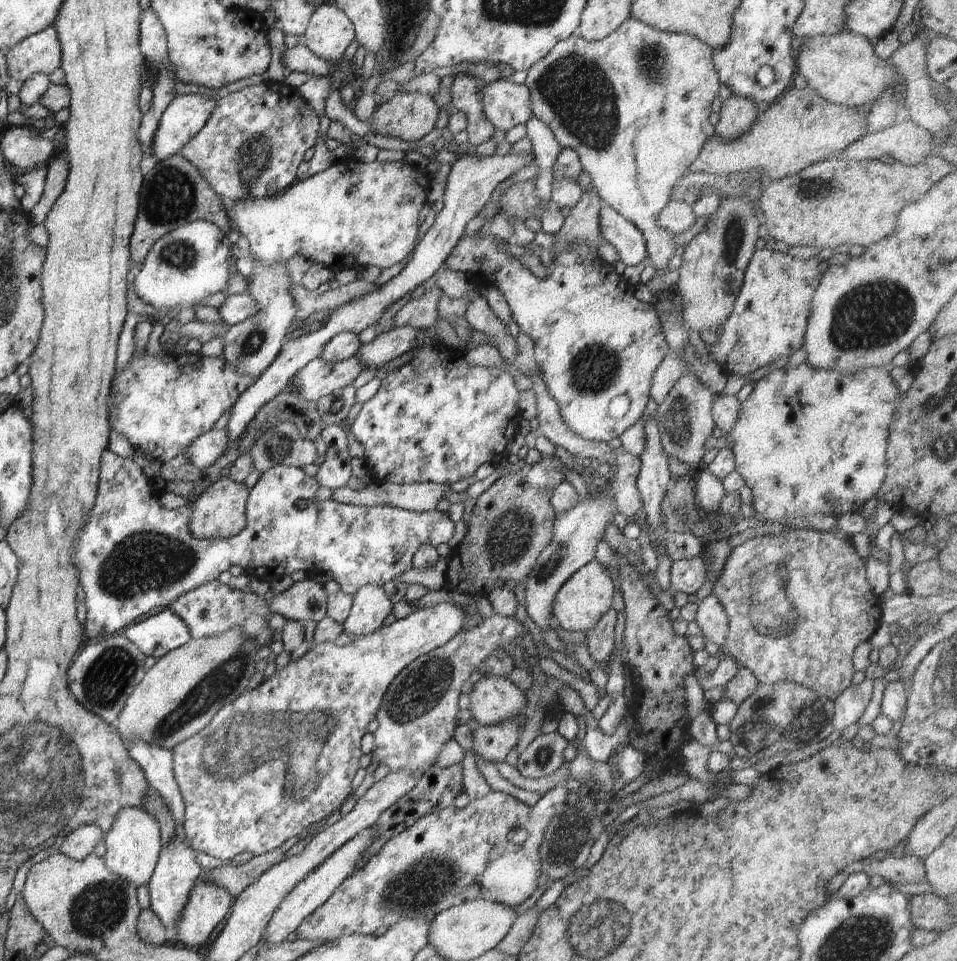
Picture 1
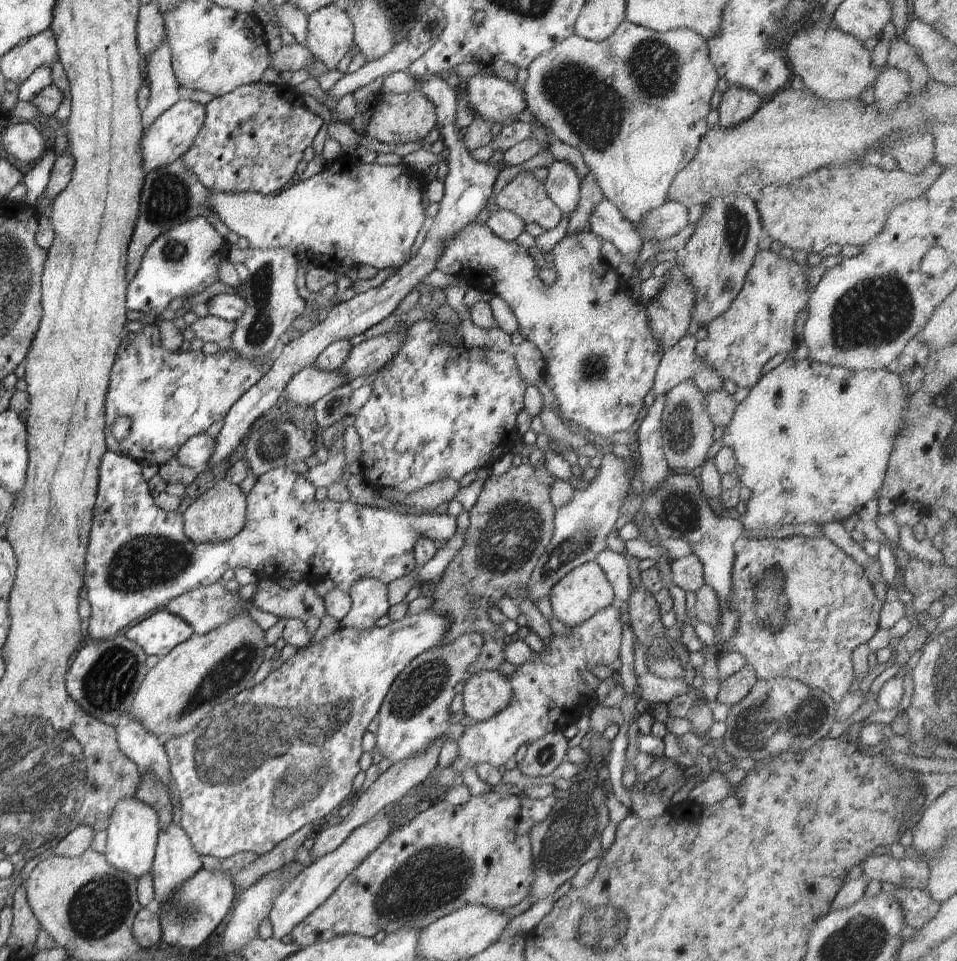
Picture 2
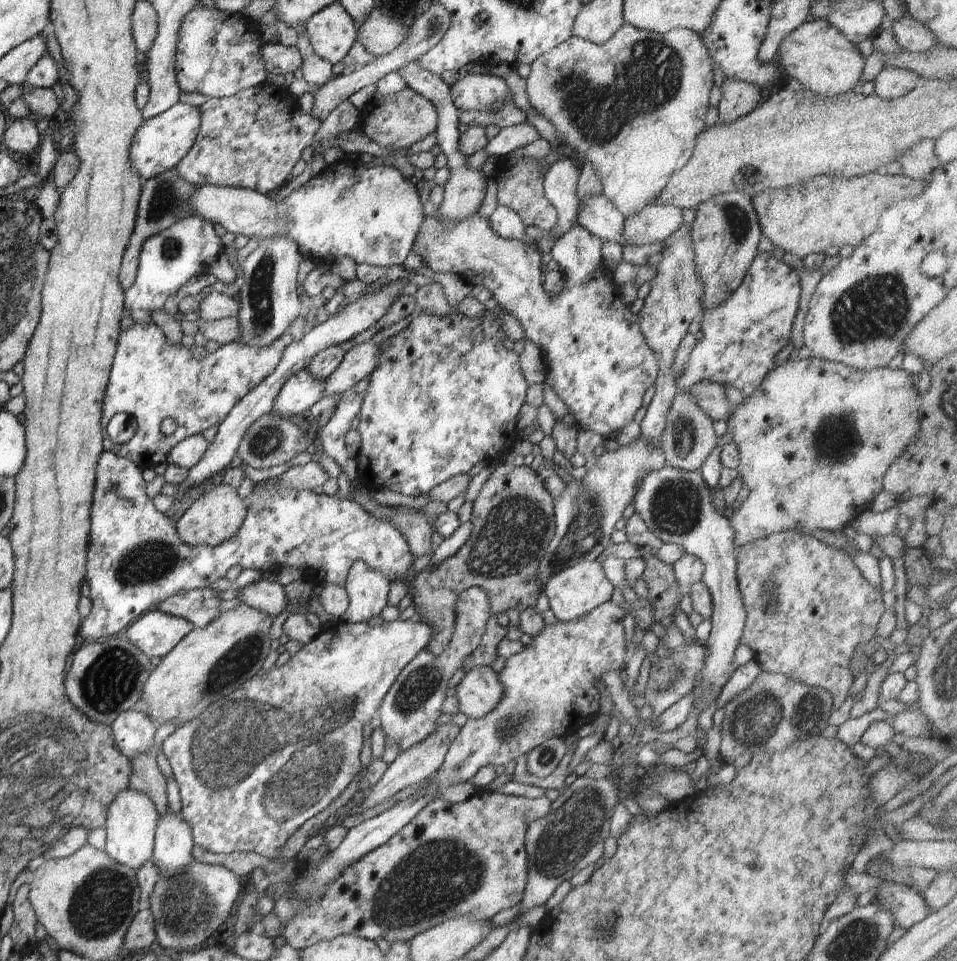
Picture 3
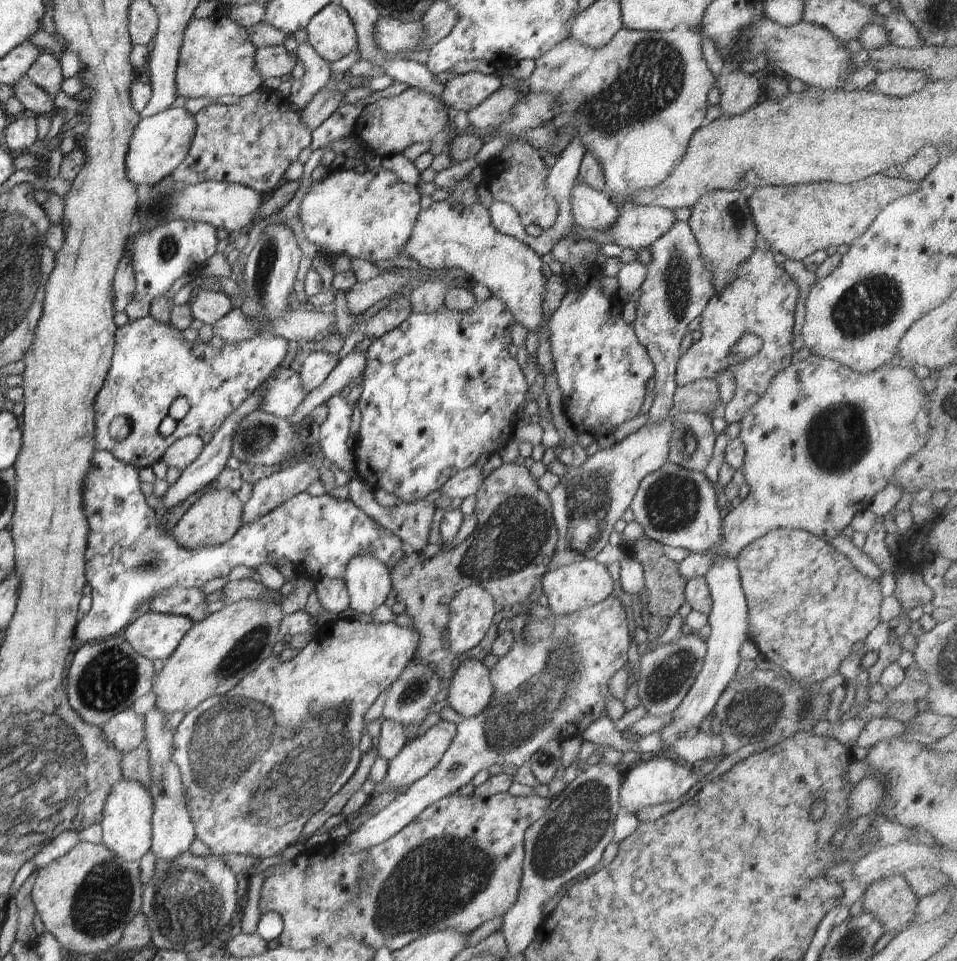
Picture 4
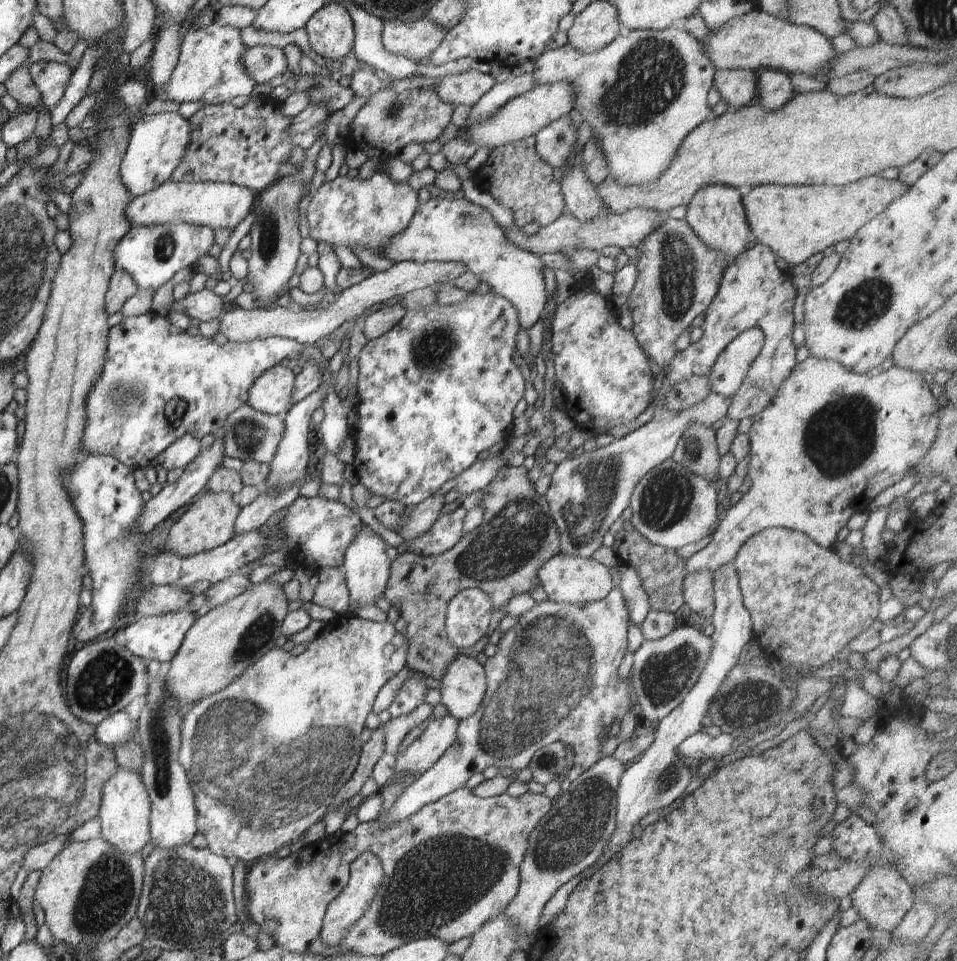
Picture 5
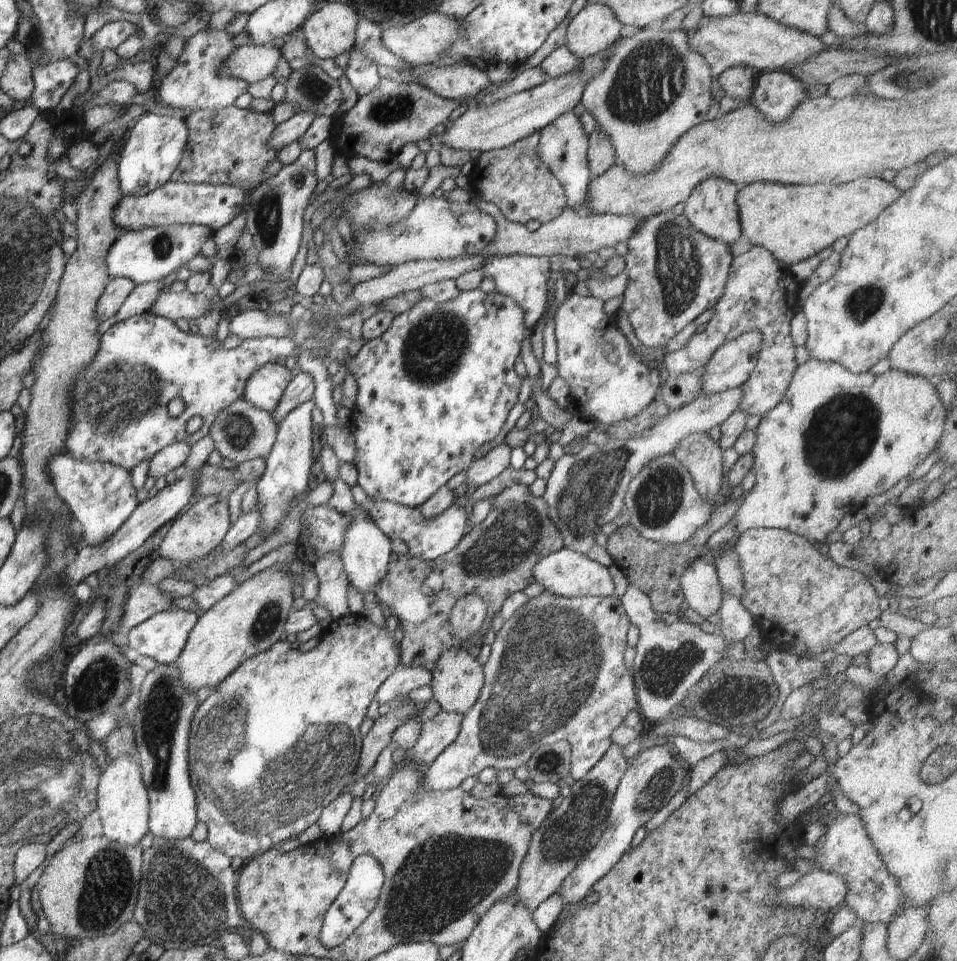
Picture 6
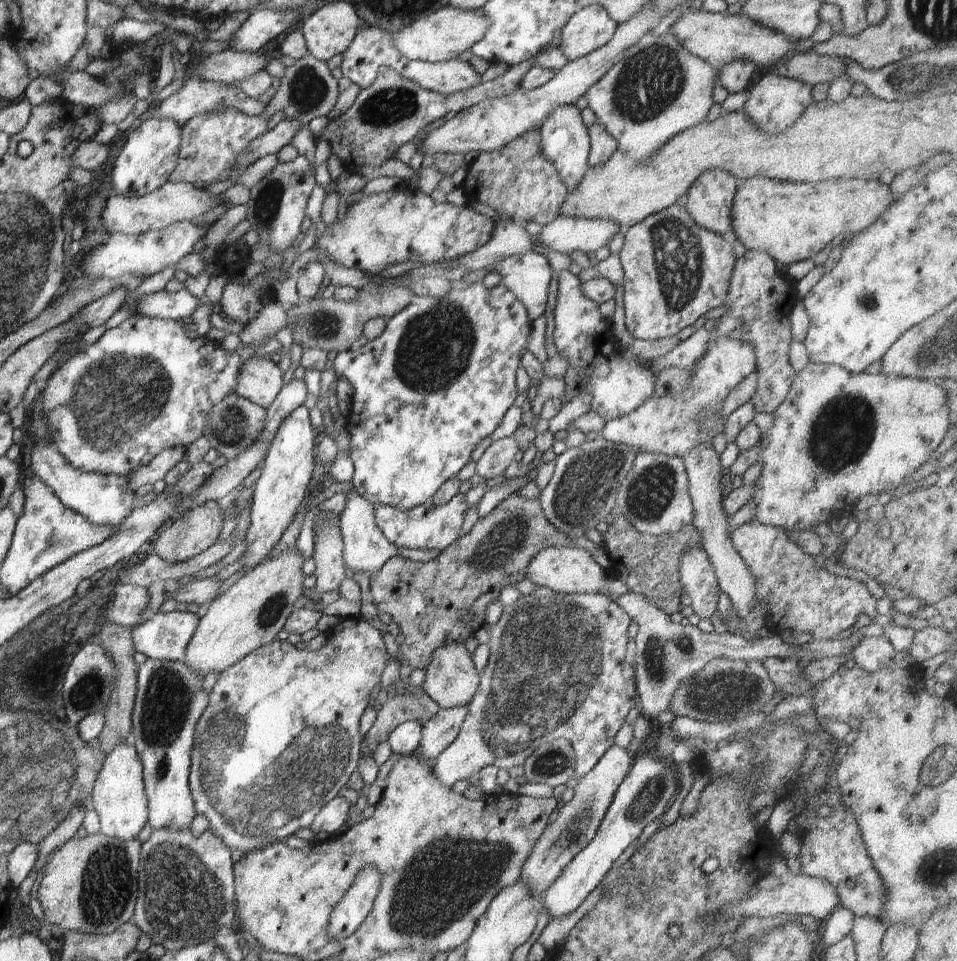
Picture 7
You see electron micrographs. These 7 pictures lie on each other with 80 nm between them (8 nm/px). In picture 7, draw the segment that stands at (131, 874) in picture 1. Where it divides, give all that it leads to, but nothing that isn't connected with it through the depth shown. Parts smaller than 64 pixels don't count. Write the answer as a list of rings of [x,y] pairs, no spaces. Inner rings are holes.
[[[131,741],[116,745],[108,754],[98,771],[89,808],[99,815],[100,832],[107,837],[122,840],[136,839],[138,832],[149,822],[147,794],[143,781],[143,764]]]

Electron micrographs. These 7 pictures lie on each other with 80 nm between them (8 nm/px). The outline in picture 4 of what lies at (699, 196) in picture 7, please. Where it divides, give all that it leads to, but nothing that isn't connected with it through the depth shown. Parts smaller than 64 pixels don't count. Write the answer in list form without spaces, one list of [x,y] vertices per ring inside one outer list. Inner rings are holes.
[[[732,190],[706,192],[692,206],[691,211],[687,224],[696,238],[702,260],[710,266],[714,292],[722,292],[730,284],[730,280],[736,280],[736,272],[757,247],[758,228],[750,212],[748,193]]]

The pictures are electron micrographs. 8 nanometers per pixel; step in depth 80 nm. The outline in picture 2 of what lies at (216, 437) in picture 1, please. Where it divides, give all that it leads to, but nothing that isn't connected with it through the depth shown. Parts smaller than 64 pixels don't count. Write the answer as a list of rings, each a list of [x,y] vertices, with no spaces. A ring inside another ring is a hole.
[[[203,433],[190,438],[178,450],[175,458],[178,458],[178,462],[182,466],[201,471],[207,466],[210,456],[213,456],[214,446],[216,446],[216,438]]]

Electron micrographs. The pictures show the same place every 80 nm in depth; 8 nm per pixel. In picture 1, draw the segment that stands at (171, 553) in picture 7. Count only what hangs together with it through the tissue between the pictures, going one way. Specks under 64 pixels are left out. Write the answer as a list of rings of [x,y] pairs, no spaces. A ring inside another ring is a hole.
[[[228,476],[216,480],[199,498],[192,503],[190,532],[200,539],[228,539],[246,528],[246,508],[249,489]]]

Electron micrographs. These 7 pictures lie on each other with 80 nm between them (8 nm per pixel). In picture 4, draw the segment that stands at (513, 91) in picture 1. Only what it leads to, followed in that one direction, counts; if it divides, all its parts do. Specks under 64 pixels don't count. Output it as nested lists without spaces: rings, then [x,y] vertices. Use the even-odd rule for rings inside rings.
[[[471,72],[465,75],[456,75],[444,85],[441,100],[443,104],[451,108],[454,113],[460,110],[468,113],[501,89],[502,84],[504,84],[504,80],[499,78],[496,74],[484,76],[484,74],[478,72]]]

